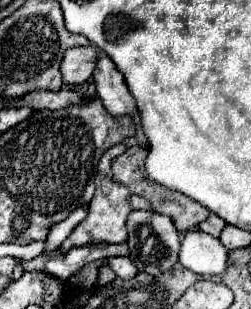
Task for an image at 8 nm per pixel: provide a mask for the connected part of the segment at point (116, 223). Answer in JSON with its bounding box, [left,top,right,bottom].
[60,144,132,248]

